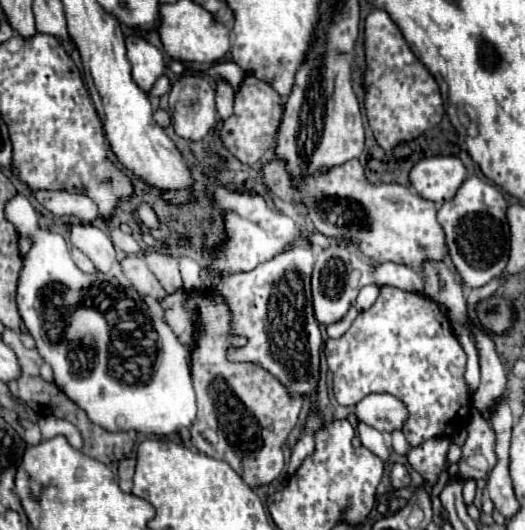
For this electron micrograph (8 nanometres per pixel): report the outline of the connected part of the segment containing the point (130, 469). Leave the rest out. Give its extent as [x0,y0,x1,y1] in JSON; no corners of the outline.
[118,458,136,494]

